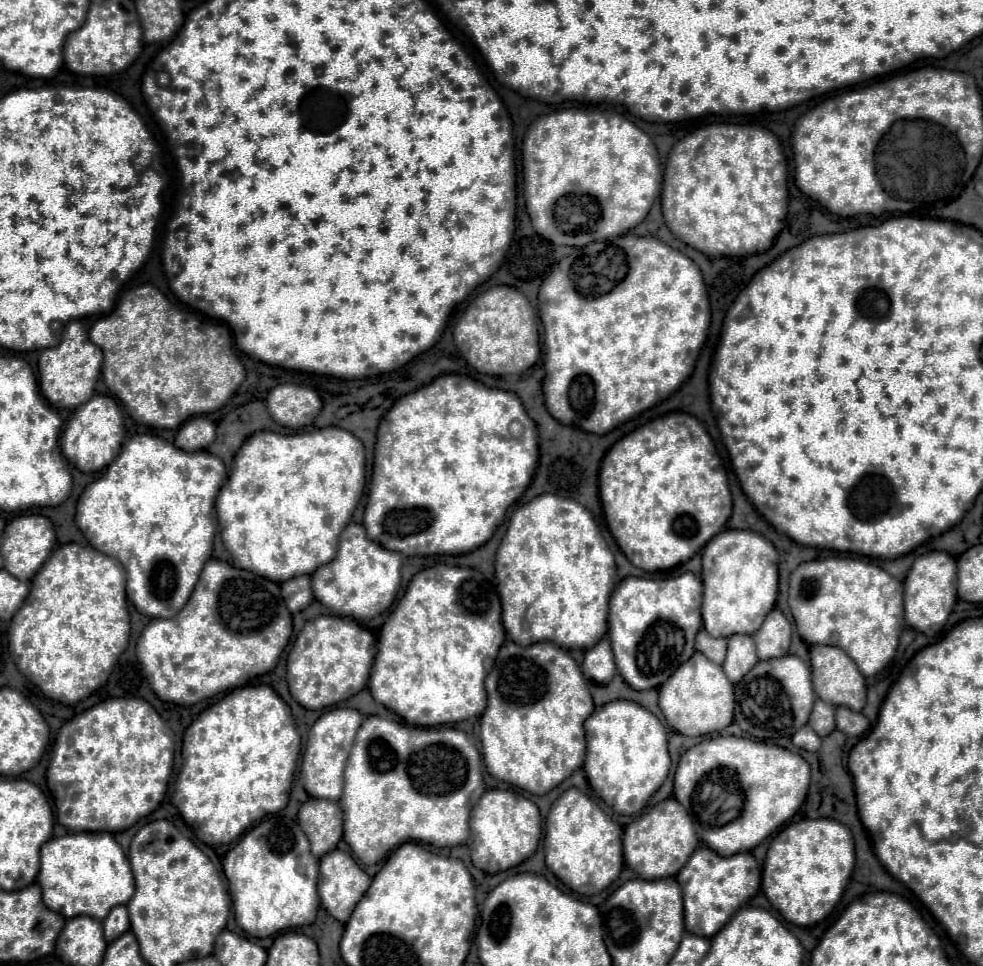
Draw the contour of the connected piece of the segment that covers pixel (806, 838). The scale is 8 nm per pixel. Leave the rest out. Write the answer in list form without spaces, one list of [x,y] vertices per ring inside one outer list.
[[[803,819],[781,829],[771,841],[763,867],[763,891],[789,923],[811,927],[835,909],[853,865],[855,841],[847,825],[835,819]]]

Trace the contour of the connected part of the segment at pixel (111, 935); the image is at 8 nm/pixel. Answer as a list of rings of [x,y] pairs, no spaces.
[[[119,905],[115,909],[111,909],[111,913],[107,915],[107,919],[103,921],[103,929],[105,929],[105,941],[111,943],[113,939],[117,939],[119,935],[129,931],[129,915],[127,915],[127,907]]]

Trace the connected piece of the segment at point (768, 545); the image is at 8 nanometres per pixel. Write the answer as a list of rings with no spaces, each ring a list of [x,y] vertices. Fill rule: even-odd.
[[[725,529],[719,535],[715,535],[703,549],[703,627],[713,637],[731,637],[737,633],[753,635],[765,615],[775,607],[777,601],[777,551],[771,541],[767,541],[763,535],[753,531],[741,531],[741,529]]]

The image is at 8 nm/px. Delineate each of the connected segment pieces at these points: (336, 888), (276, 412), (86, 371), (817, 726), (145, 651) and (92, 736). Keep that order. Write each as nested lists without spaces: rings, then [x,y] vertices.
[[[331,851],[321,857],[317,891],[321,905],[337,921],[345,923],[353,913],[353,907],[365,895],[371,885],[371,877],[355,863],[355,859],[345,851]]]
[[[293,383],[277,385],[267,395],[267,409],[275,423],[299,429],[311,425],[321,411],[321,399],[317,391]]]
[[[71,321],[63,329],[63,339],[57,347],[45,349],[39,357],[39,389],[55,409],[75,409],[93,397],[95,383],[101,373],[101,349],[89,341],[87,331],[79,321]]]
[[[817,699],[809,717],[809,725],[813,731],[817,731],[817,735],[827,737],[835,729],[835,707]]]
[[[209,559],[187,605],[171,619],[153,619],[149,625],[145,625],[137,641],[137,661],[145,679],[149,681],[149,687],[161,701],[195,705],[227,689],[243,687],[249,679],[275,669],[291,633],[291,613],[283,603],[277,583],[251,571],[241,571],[225,561]]]
[[[135,697],[107,699],[67,721],[57,733],[47,769],[47,787],[57,807],[57,821],[75,833],[119,833],[153,813],[165,797],[175,753],[173,731],[163,723],[161,715],[145,699]]]

